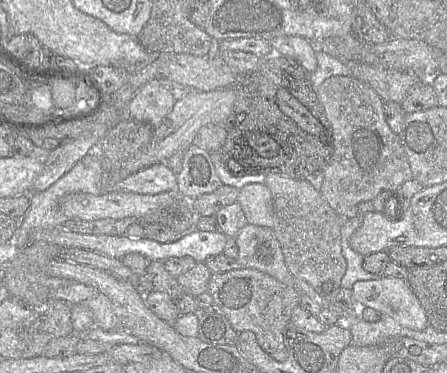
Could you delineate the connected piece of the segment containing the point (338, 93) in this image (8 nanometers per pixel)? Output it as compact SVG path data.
M333 76L326 79L316 90L326 117L331 124L334 152L324 169L324 181L320 194L342 217L358 214L358 205L372 201L382 191L395 192L404 182L413 178L409 161L399 135L392 132L383 111L383 100L368 84L352 76Z

